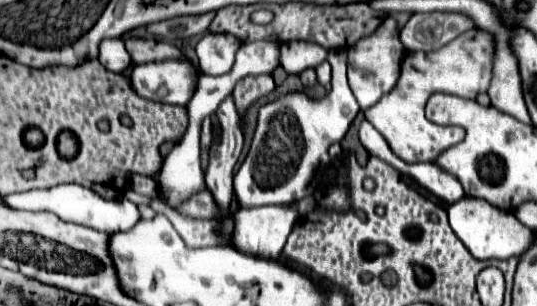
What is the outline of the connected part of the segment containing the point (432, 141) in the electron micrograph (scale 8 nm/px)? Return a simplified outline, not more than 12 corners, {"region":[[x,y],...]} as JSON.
{"region":[[469,29],[407,53],[367,121],[407,163],[433,161],[465,129],[425,117],[433,93],[487,92],[493,37]]}

